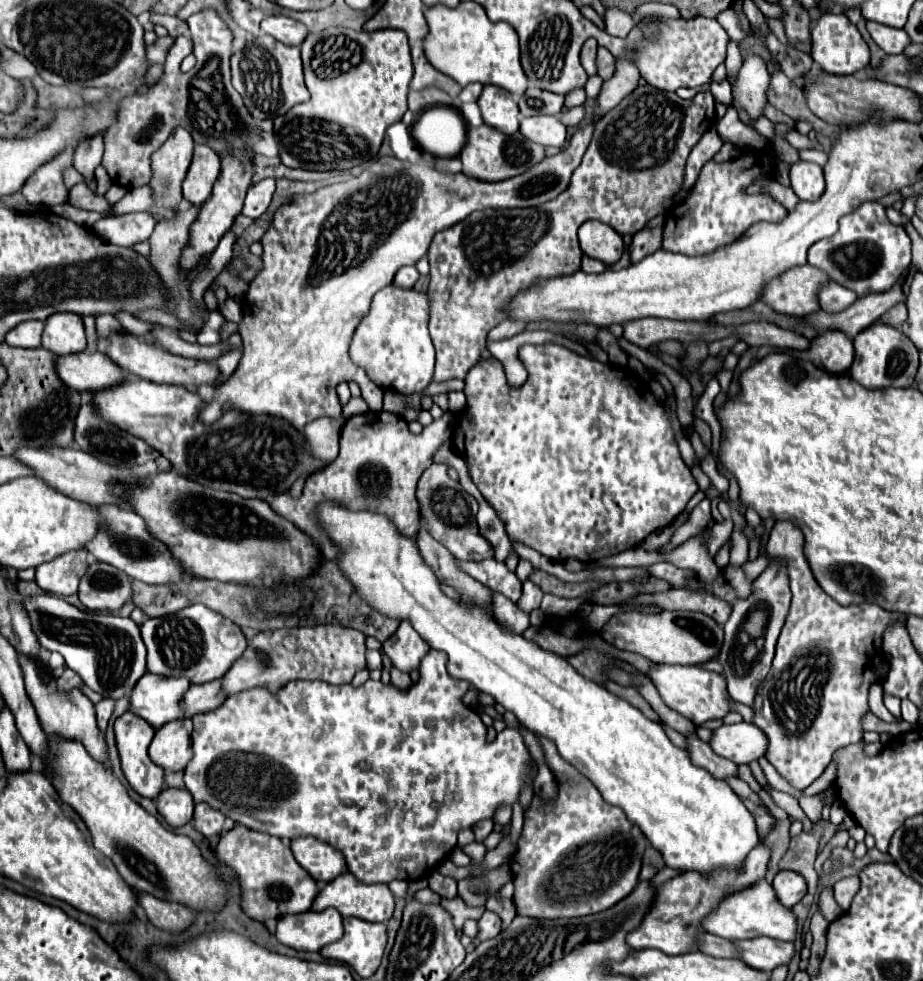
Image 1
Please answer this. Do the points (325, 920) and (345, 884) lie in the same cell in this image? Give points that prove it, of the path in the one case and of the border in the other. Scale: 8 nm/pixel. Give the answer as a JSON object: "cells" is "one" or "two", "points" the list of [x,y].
{"cells":"two","points":[[311,910],[320,912],[325,911],[330,907],[333,907],[334,909],[337,909],[340,912],[340,915],[343,918]]}

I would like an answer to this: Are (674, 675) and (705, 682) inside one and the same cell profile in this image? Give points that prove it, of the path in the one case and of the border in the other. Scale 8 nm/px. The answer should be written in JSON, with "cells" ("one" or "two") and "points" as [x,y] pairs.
{"cells":"one","points":[[703,679]]}

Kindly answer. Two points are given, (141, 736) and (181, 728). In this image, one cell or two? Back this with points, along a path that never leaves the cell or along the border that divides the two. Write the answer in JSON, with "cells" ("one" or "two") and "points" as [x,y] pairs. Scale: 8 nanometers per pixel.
{"cells":"two","points":[[155,730],[148,753],[150,759],[156,765],[165,769],[165,772]]}

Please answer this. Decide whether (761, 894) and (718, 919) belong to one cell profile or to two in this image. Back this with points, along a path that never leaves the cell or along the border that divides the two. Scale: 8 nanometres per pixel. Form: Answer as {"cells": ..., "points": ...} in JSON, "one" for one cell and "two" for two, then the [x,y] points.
{"cells":"one","points":[[722,912]]}

